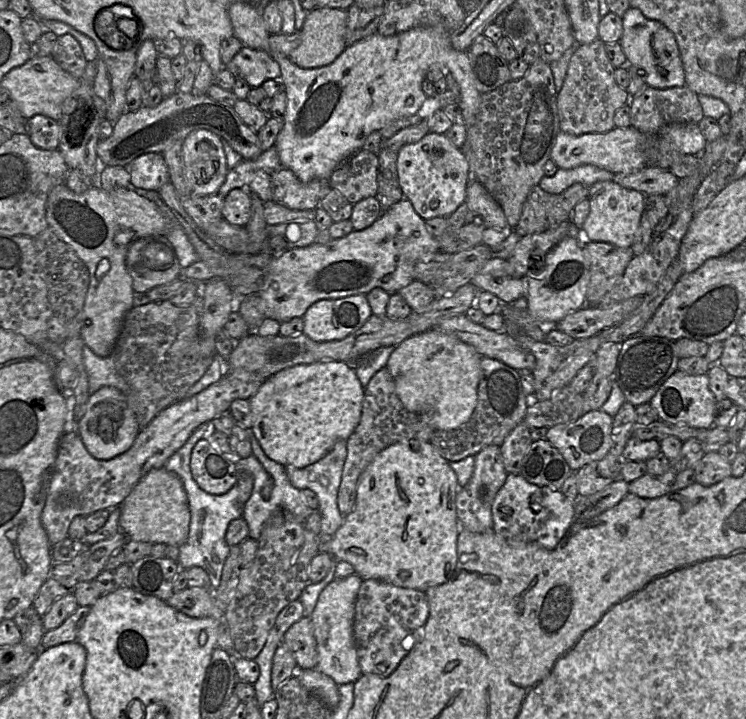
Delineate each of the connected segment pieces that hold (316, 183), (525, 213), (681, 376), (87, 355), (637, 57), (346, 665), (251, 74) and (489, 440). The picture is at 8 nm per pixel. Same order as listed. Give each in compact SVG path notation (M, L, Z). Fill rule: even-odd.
M288 168L271 172L272 200L294 210L316 209L329 192L329 180L300 181Z
M580 183L571 185L560 194L550 194L536 185L523 204L515 231L522 238L554 229L562 222L571 220L575 205L588 199L588 196L589 187Z
M677 370L661 385L649 404L657 411L662 421L709 429L715 423L717 402L715 395L709 388L708 373L690 375Z
M86 345L83 347L82 354L90 395L104 386L117 388L125 395L128 393L128 385L117 372L111 356L99 357Z
M630 7L622 17L623 34L619 41L627 58L627 65L643 70L647 86L657 89L682 87L685 72L674 34L661 22L646 18L642 12Z
M356 573L335 578L320 593L310 618L317 641L316 669L331 677L336 684L354 683L361 675L354 634L355 606L363 579Z
M243 46L233 59L224 65L232 73L235 79L245 80L250 87L260 87L266 80L281 76L280 65L273 59L270 53Z
M486 356L481 358L481 378L477 389L477 405L467 422L453 430L435 430L429 443L449 462L475 456L490 445L501 446L507 435L521 422L532 400L524 392L517 370Z

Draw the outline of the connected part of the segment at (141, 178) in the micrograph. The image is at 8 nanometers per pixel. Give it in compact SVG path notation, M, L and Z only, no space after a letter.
M146 153L129 165L130 186L147 191L159 191L169 181L169 172L162 153Z

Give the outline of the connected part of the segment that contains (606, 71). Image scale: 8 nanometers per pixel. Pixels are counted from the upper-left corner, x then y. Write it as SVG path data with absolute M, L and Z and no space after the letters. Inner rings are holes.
M599 38L590 44L581 44L577 48L577 50L574 52L574 54L572 55L572 57L570 59L568 70L567 70L562 88L557 93L557 108L558 108L558 115L559 115L560 130L562 130L563 132L566 132L568 134L572 134L572 135L582 135L582 134L586 134L586 133L608 132L615 127L613 118L614 118L616 111L619 108L621 108L622 106L624 106L625 104L629 103L629 101L631 99L631 95L628 93L628 91L626 89L622 89L616 83L615 69L616 68L614 68L614 66L611 64L611 61L607 55L606 50L605 50L605 43L602 42Z

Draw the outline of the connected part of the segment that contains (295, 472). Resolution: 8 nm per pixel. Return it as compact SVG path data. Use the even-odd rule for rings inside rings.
M347 440L337 441L333 448L320 460L304 468L285 466L291 484L301 490L310 489L318 498L318 510L321 513L321 534L333 536L343 524L345 516L341 514L337 504L338 489L342 479L342 471L347 457Z

